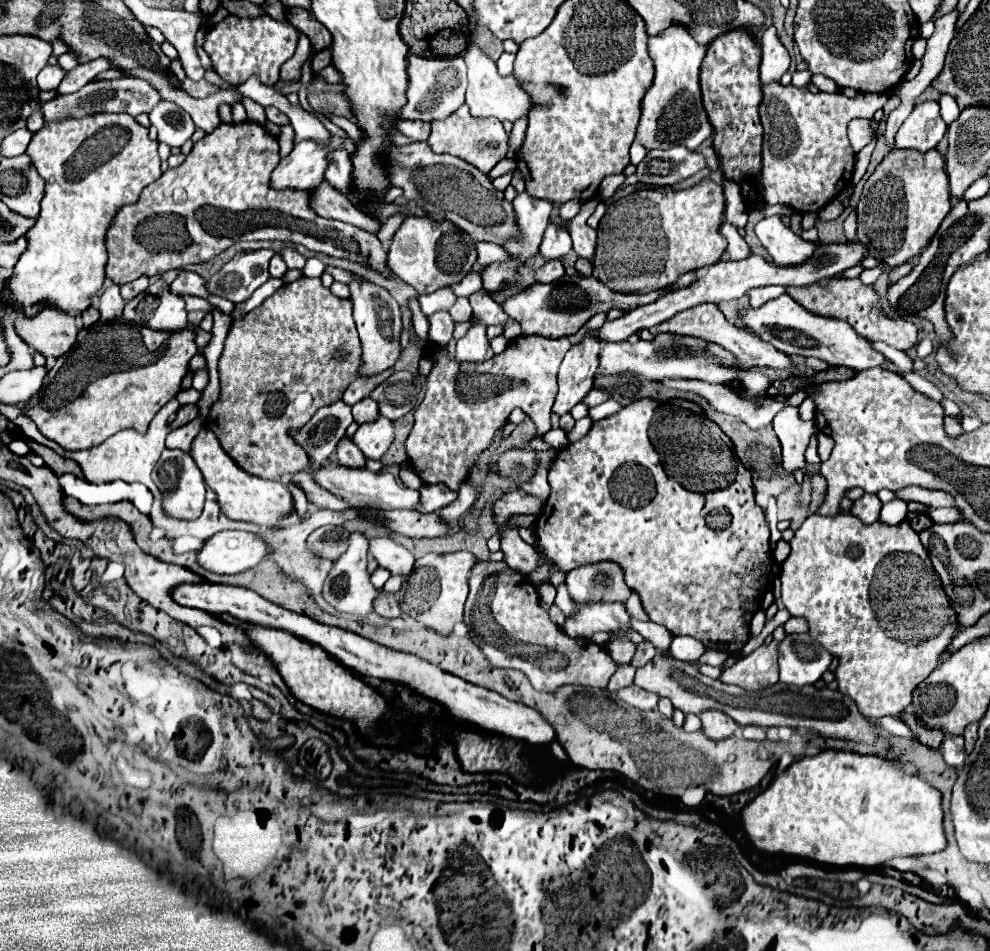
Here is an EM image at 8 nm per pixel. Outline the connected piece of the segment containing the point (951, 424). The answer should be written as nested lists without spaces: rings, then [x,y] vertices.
[[[944,417],[944,431],[948,437],[960,437],[964,433],[962,425],[954,417]]]

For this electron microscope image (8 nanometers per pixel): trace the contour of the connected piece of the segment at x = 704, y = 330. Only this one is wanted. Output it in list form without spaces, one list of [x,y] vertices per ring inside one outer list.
[[[708,303],[708,305],[698,305],[698,307],[692,307],[688,311],[682,311],[678,313],[676,317],[672,317],[670,321],[664,321],[660,325],[654,327],[656,333],[676,333],[676,335],[690,335],[690,337],[700,337],[700,339],[706,339],[706,341],[712,341],[712,343],[718,343],[722,345],[724,349],[728,349],[730,353],[734,353],[736,357],[736,367],[738,369],[752,369],[752,367],[772,367],[772,369],[782,369],[782,371],[788,371],[790,375],[794,377],[806,377],[804,371],[798,371],[790,357],[782,351],[778,351],[774,345],[762,341],[760,337],[756,337],[752,331],[748,329],[738,329],[734,327],[732,323],[726,321],[726,317],[722,315],[722,311]]]

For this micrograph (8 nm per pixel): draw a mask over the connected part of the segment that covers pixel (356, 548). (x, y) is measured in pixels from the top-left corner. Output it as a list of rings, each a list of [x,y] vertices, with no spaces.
[[[352,533],[348,539],[348,551],[334,563],[330,575],[324,581],[322,597],[342,613],[368,617],[374,611],[374,599],[378,597],[378,589],[370,583],[368,573],[368,539],[360,533]]]

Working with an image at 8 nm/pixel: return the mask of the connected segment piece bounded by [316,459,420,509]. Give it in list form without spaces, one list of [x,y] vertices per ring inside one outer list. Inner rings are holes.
[[[328,459],[322,467],[316,469],[316,477],[320,477],[320,483],[326,489],[332,489],[332,493],[340,493],[340,497],[348,497],[348,501],[352,501],[352,505],[356,505],[358,509],[364,509],[364,507],[372,507],[372,509],[416,509],[416,501],[420,501],[418,491],[398,485],[396,479],[388,471],[372,473],[368,469],[344,469],[338,463],[332,465],[332,459]]]

